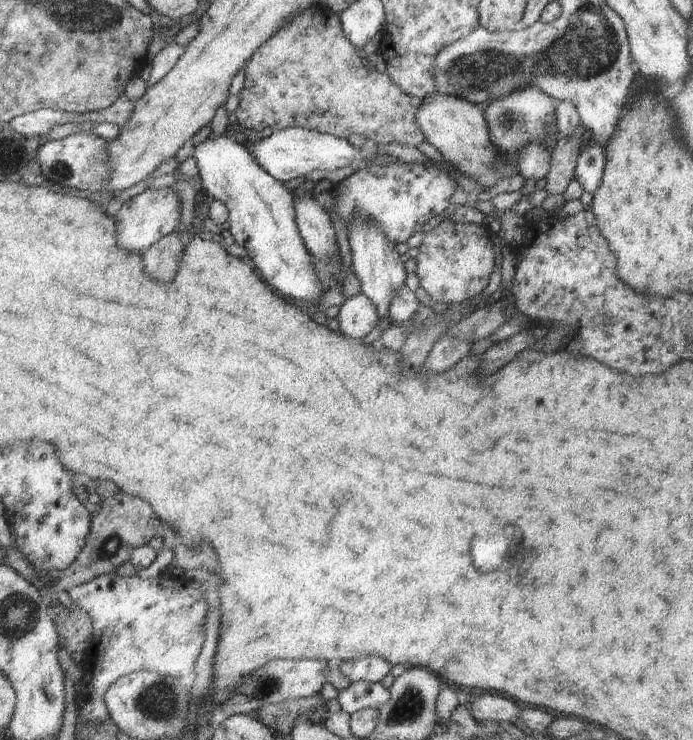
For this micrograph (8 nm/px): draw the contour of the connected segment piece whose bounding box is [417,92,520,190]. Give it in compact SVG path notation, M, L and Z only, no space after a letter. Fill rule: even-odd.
M436 92L423 99L417 113L420 128L426 140L431 143L444 158L469 179L473 179L488 190L500 180L520 174L517 163L498 154L490 137L490 130L484 112L477 103L458 97Z

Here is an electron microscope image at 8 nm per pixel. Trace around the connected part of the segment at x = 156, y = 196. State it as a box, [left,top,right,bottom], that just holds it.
[113,186,182,255]

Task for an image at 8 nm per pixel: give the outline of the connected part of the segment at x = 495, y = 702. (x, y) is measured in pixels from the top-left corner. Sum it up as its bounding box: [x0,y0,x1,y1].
[466,694,522,722]

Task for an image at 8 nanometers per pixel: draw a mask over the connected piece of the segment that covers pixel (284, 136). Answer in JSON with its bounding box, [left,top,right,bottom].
[250,127,397,183]

